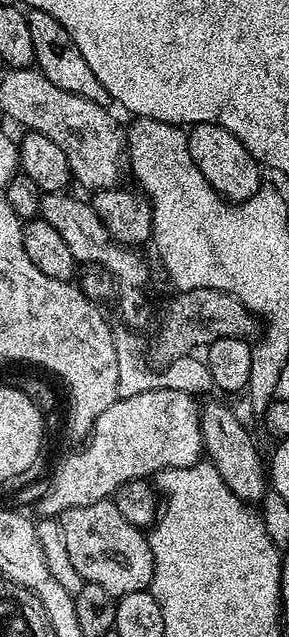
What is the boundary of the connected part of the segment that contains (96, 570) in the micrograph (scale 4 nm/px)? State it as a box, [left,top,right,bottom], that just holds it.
[59,498,153,597]

